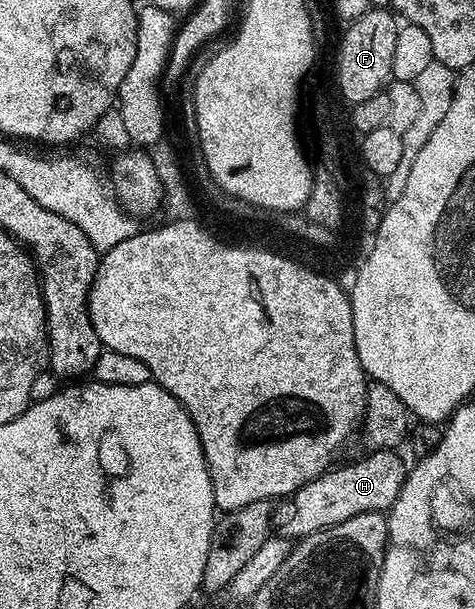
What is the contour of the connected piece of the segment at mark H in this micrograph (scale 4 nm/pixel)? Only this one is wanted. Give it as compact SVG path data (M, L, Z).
M372 449L371 454L364 456L360 462L351 462L348 466L336 465L319 478L314 478L309 484L305 484L300 490L296 490L282 503L283 506L274 511L273 522L278 533L284 538L298 540L307 537L308 534L333 528L341 524L341 520L349 520L349 516L361 516L361 512L387 512L397 500L401 488L407 479L408 463L403 463L403 458L395 450Z

